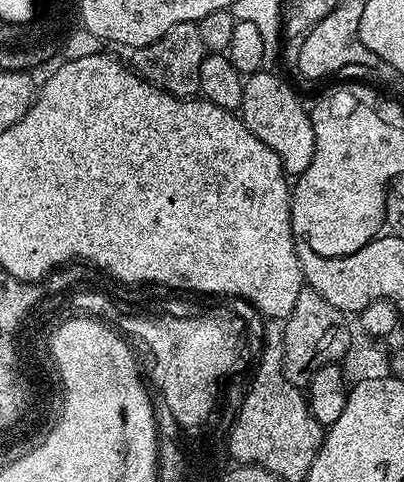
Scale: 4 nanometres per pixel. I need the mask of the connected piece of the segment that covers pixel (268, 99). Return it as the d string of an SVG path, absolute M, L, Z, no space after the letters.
M273 70L254 72L244 77L243 102L239 109L241 121L249 127L249 132L259 138L275 154L290 177L296 178L311 166L315 154L315 130L309 117L310 109L301 105L297 92Z

